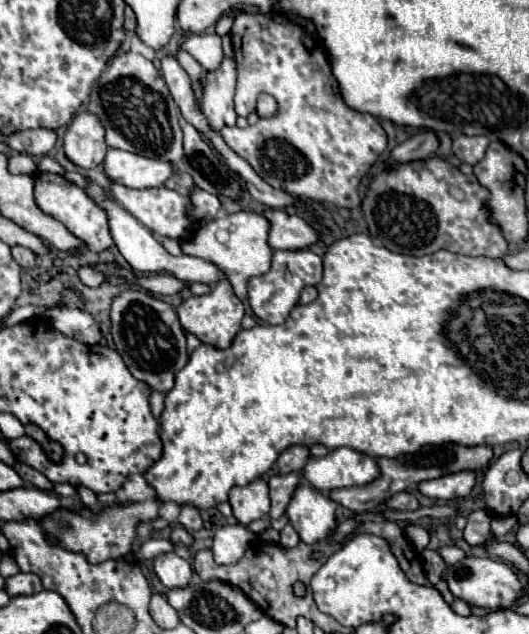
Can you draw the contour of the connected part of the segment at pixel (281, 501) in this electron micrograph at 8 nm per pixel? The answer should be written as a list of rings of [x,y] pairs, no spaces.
[[[294,472],[290,474],[276,474],[268,480],[270,486],[270,518],[280,518],[286,512],[286,506],[290,502],[290,496],[294,492],[294,488],[300,484],[298,476]]]

